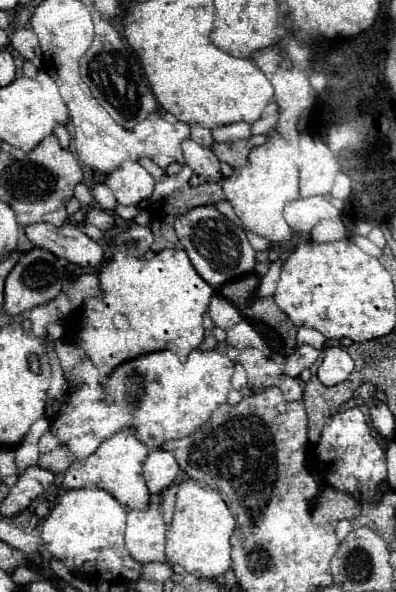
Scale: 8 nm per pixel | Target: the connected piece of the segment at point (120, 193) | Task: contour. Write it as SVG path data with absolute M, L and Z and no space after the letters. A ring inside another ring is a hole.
M124 161L106 175L106 185L120 205L134 205L152 193L154 177L136 161Z

